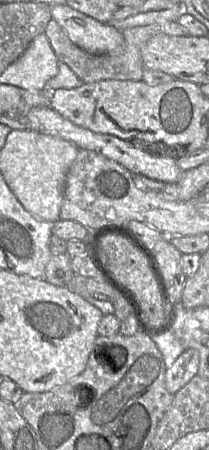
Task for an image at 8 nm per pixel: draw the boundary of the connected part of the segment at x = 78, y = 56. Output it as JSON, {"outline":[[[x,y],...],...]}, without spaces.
{"outline":[[[52,18],[45,29],[45,34],[58,61],[65,63],[83,83],[93,83],[100,80],[132,80],[142,79],[143,62],[141,51],[145,43],[154,35],[164,33],[172,36],[189,36],[188,31],[178,21],[159,21],[145,26],[130,27],[122,31],[124,45],[116,55],[91,54],[76,46],[68,38],[65,31]]]}

